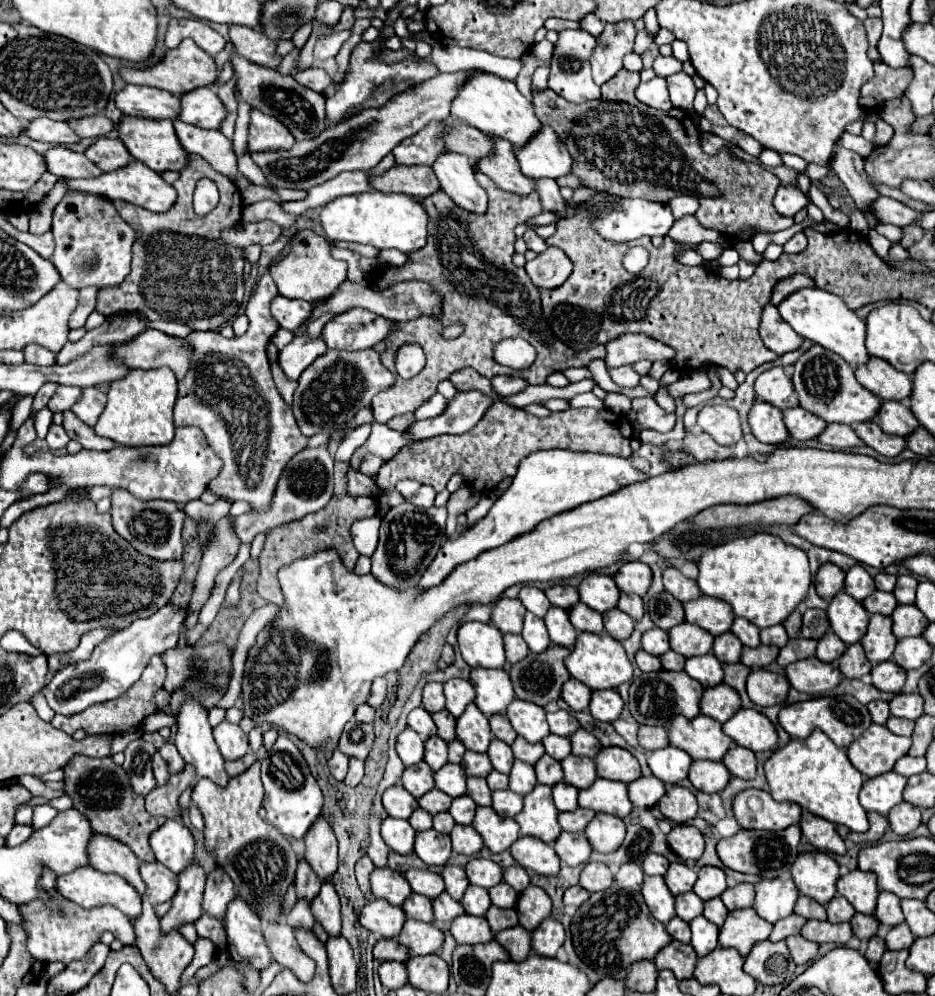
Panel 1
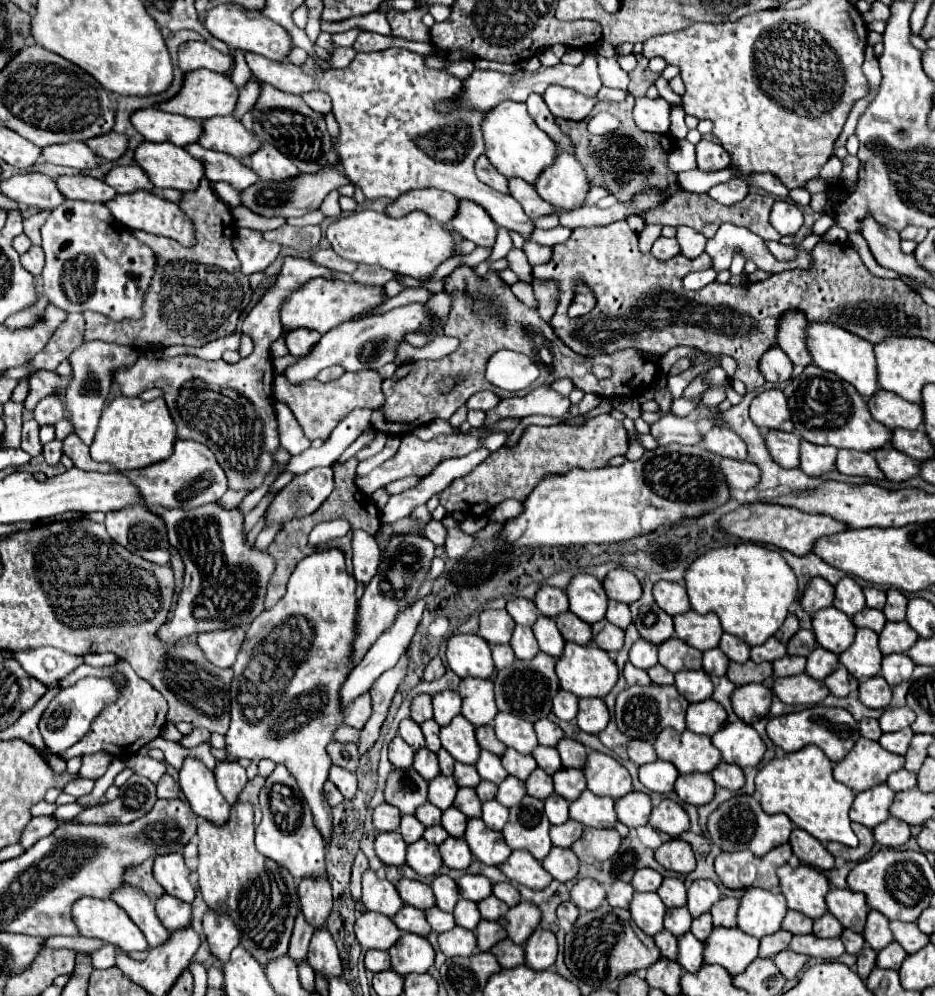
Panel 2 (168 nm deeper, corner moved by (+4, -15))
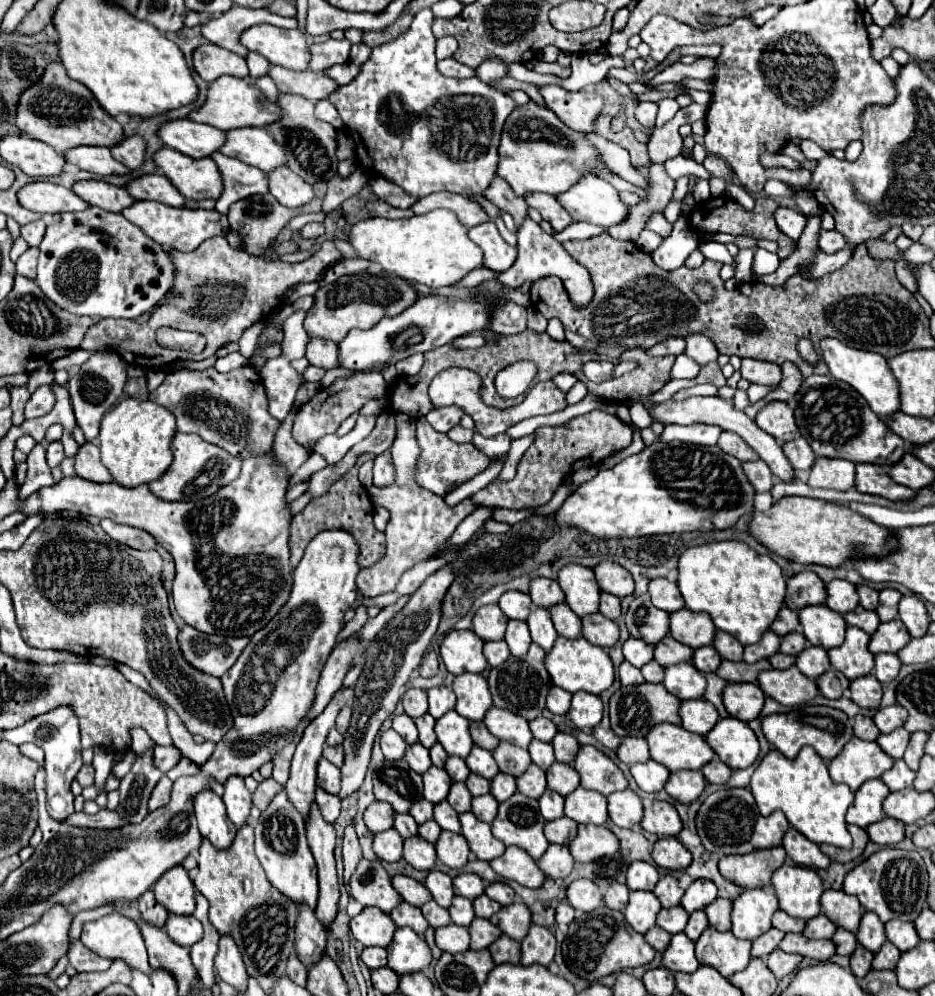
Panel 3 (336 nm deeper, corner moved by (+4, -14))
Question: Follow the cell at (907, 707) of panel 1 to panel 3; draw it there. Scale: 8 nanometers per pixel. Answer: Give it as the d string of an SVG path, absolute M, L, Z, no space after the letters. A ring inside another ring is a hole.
M891 704L887 708L879 708L877 714L873 716L873 722L881 732L893 732L895 728L903 726L905 718L907 718L907 710L899 704Z

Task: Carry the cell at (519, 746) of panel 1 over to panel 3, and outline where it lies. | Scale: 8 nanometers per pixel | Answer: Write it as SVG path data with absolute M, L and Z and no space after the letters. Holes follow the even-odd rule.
M499 742L499 746L493 750L493 758L499 766L501 772L511 774L511 776L519 776L527 770L527 766L531 764L529 752L525 748L517 748L515 744L509 742Z

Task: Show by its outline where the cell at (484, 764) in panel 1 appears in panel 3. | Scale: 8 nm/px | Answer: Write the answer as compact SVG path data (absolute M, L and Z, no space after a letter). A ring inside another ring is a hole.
M449 756L447 762L445 762L445 770L447 770L447 774L455 782L465 782L467 780L467 774L471 774L471 770L465 764L465 760L459 758L459 756Z

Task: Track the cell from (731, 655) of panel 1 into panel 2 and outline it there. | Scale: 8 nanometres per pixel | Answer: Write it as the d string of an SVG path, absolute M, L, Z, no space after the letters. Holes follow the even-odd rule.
M719 647L709 649L703 653L703 671L709 675L725 675L729 667L729 659L727 655L723 655L723 651L719 651Z

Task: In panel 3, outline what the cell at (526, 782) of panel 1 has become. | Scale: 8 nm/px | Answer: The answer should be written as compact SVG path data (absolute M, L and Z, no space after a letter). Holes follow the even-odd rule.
M499 772L499 774L491 780L491 790L489 790L489 794L493 794L493 798L495 798L497 802L505 802L505 800L511 798L515 792L517 792L517 784L515 784L515 778L513 778L513 776Z

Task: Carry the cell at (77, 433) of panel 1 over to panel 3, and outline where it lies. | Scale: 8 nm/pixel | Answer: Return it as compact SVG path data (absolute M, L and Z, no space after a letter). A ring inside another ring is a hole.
M87 442L79 448L79 454L75 458L75 472L77 476L89 482L97 482L97 484L105 484L105 482L113 482L109 470L101 464L99 458L99 448L93 442Z

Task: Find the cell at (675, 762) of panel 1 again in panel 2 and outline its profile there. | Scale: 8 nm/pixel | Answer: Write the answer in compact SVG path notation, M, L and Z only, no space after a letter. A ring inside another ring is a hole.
M653 761L649 765L643 765L639 769L639 781L649 789L657 793L671 793L675 789L675 779L679 777L679 771L675 765L667 761Z

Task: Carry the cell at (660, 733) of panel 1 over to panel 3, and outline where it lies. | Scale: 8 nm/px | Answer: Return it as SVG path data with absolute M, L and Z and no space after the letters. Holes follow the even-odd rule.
M623 738L617 750L617 758L625 762L627 766L637 764L637 762L647 762L649 760L649 748L645 738Z

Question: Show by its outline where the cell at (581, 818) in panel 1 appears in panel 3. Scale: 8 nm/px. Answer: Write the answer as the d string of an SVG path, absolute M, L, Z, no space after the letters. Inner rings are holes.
M563 816L559 820L551 820L545 822L545 838L551 844L559 844L559 846L567 846L577 834L577 822Z

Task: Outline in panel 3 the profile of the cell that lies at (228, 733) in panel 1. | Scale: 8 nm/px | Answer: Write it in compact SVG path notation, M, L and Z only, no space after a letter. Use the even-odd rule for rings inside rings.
M229 778L225 782L223 802L227 806L227 816L235 824L235 828L239 830L241 826L245 826L251 810L251 792L245 788L243 778Z

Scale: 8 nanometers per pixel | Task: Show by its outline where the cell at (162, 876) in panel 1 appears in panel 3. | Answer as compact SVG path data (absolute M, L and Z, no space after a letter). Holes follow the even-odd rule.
M169 914L167 924L165 924L165 932L169 934L169 938L185 948L191 948L195 942L199 942L203 938L203 926L195 916L175 916Z

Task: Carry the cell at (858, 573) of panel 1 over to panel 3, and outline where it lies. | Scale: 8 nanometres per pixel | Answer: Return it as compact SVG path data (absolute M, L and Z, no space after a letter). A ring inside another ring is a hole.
M831 580L827 586L827 600L825 604L839 612L839 614L845 614L849 610L853 610L857 604L859 604L859 598L857 598L857 590L851 582L847 580Z

